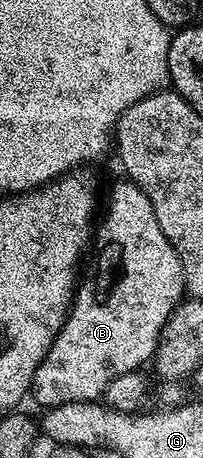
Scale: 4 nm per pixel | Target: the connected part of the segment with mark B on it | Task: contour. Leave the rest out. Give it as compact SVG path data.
M120 180L114 183L109 193L109 202L103 205L105 218L102 221L100 218L95 233L97 258L93 261L93 274L76 286L67 319L55 343L51 343L43 363L39 363L35 371L31 397L41 407L104 398L107 387L111 387L119 375L136 373L144 361L145 364L152 362L163 327L186 296L183 263L175 247L171 247L167 235L163 235L163 227L159 227L159 219L155 219L155 207L151 207L151 199L147 199L145 192L135 182Z

